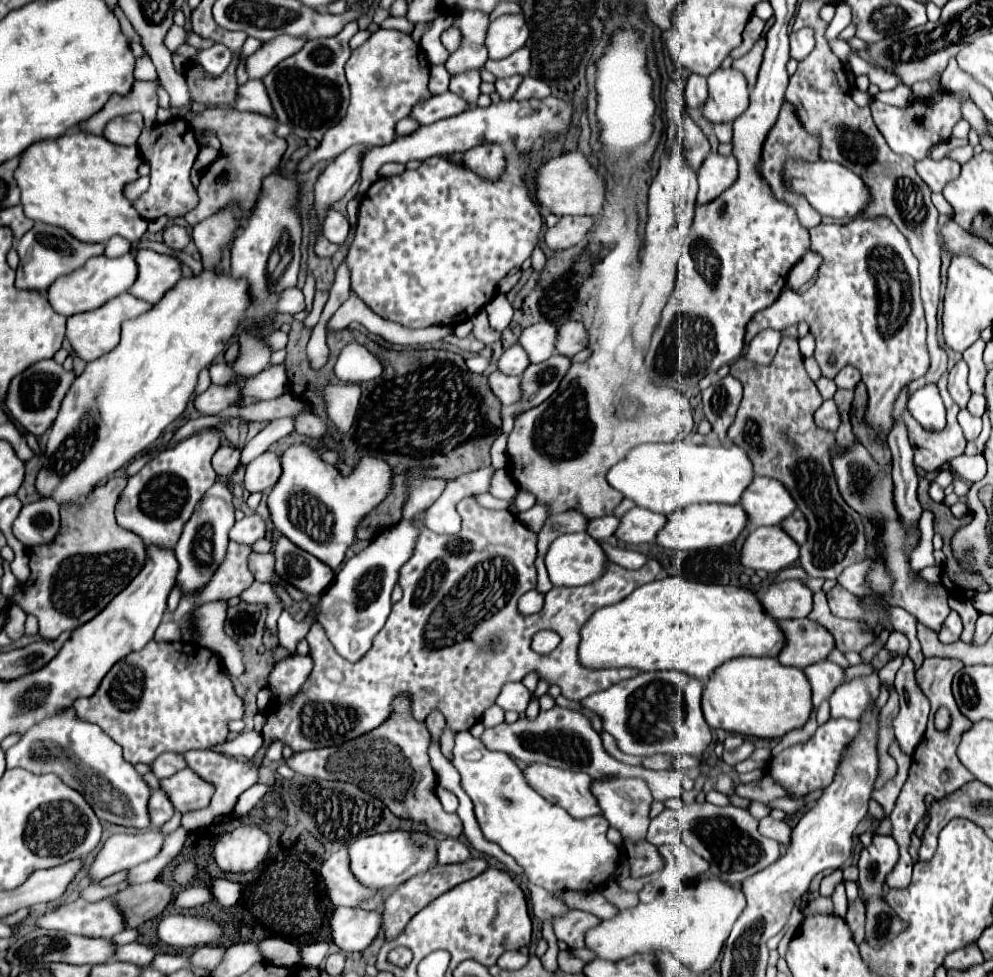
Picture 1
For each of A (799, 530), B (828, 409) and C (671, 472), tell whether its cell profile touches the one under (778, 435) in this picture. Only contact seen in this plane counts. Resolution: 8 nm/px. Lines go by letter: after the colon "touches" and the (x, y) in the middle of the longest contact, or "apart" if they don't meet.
A: touches (807, 524)
B: touches (818, 425)
C: touches (746, 454)

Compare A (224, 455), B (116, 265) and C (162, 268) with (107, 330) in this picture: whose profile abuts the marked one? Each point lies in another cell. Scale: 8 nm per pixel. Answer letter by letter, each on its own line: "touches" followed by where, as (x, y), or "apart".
A: apart
B: touches (99, 306)
C: touches (140, 298)

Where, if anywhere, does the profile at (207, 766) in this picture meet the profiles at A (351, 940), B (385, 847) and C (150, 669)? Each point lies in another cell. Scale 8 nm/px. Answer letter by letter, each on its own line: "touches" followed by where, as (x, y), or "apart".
A: apart
B: apart
C: touches (198, 749)

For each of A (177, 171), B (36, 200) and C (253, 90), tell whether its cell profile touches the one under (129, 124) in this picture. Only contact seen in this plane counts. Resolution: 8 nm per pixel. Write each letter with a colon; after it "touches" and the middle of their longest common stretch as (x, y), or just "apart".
A: touches (140, 135)
B: touches (117, 144)
C: apart

